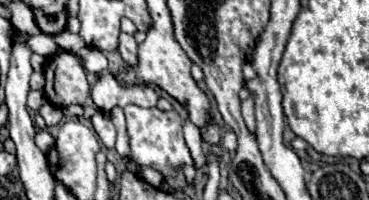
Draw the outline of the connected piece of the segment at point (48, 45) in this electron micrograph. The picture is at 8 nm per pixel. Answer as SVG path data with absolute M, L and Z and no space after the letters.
M40 33L40 35L34 35L32 39L28 39L28 45L30 45L30 49L34 51L34 53L38 53L38 55L42 55L42 57L52 57L56 51L58 51L58 45L56 45L56 41L50 37L50 35L44 35L44 33Z

